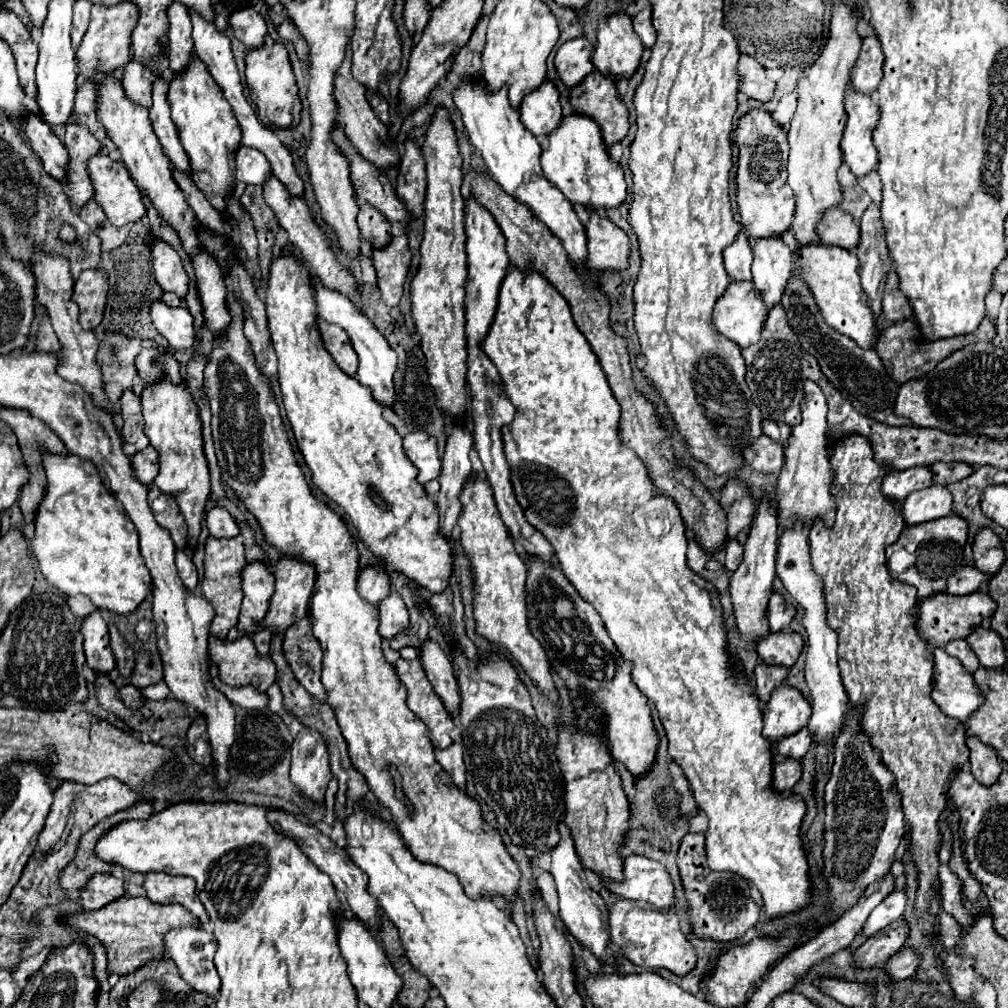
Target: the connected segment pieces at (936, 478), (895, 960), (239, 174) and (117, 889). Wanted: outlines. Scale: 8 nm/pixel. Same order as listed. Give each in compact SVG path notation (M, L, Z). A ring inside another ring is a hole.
M939 462L939 464L931 464L929 466L931 474L933 474L933 484L941 484L941 486L949 486L953 482L959 482L963 478L967 478L973 472L973 466L965 464L965 462Z
M901 948L895 956L891 956L885 962L885 970L887 970L887 976L891 976L891 980L907 980L917 970L917 964L919 964L919 958L913 954L913 950Z
M239 146L235 150L235 164L235 180L243 184L263 184L263 180L271 172L271 164L267 162L267 158L255 148L247 146Z
M95 874L87 880L85 888L81 888L79 902L83 910L99 910L105 904L121 898L123 892L123 880L117 880L113 874Z

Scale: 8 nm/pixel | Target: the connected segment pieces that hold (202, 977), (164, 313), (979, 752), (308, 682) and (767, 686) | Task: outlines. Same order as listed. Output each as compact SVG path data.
M179 926L179 928L171 928L171 932L167 932L163 942L165 942L165 954L175 962L175 966L179 968L179 974L191 988L203 994L211 994L211 996L219 992L221 980L213 964L213 954L217 948L213 932L207 932L201 926Z
M155 302L151 306L151 318L159 334L175 348L175 350L193 350L197 344L197 332L193 326L193 316L187 306L169 308L163 302Z
M975 736L967 738L967 746L971 752L971 774L975 776L975 780L979 780L979 784L983 786L995 784L995 780L1003 772L1001 760L997 758L995 750L991 750L987 744L983 744Z
M307 618L299 620L285 632L283 640L283 654L287 664L291 666L299 684L319 700L325 700L325 688L321 684L321 646L311 632L311 624Z
M759 662L755 666L755 690L757 690L757 698L767 702L771 698L771 692L787 682L787 674L789 668L785 666L769 666Z

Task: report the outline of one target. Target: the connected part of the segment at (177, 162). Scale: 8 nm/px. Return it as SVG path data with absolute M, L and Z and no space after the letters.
M157 78L153 82L153 108L149 110L149 118L151 118L151 124L153 124L153 132L157 134L165 154L171 160L171 166L179 168L179 172L187 172L187 176L191 176L189 158L187 158L183 146L179 144L177 128L175 128L171 114L169 114L167 84L165 84L163 78Z

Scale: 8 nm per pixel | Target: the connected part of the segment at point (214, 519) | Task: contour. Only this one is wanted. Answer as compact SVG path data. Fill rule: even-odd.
M211 508L207 512L207 518L205 518L205 524L207 524L207 530L211 536L221 536L221 538L235 538L239 534L239 526L237 522L233 520L233 516L225 510L225 508Z

